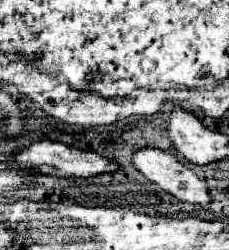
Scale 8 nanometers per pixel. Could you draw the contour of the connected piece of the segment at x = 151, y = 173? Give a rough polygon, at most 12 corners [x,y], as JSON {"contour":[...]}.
{"contour":[[139,149],[133,163],[173,197],[211,203],[207,181],[175,155]]}

